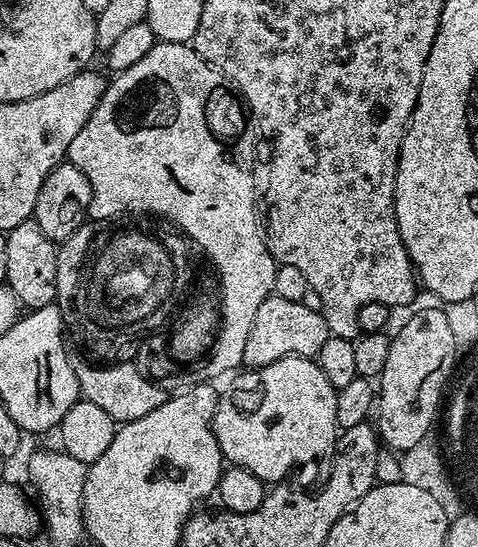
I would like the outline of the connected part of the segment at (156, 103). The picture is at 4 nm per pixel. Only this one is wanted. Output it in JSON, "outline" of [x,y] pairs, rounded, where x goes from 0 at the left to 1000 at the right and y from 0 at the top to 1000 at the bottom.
{"outline":[[[328,75],[320,82],[320,90],[312,90],[312,97],[303,97],[303,104],[295,104],[295,112],[287,112],[287,119],[278,119],[278,126],[247,132],[226,150],[224,161],[215,166],[215,176],[207,179],[186,214],[186,221],[174,230],[169,243],[161,243],[161,250],[153,250],[153,265],[144,265],[140,274],[140,291],[161,309],[169,309],[169,316],[178,316],[190,340],[190,371],[182,378],[182,393],[190,400],[234,399],[243,386],[257,386],[257,380],[316,380],[316,384],[341,386],[341,393],[351,397],[354,404],[362,404],[433,473],[435,470],[441,472],[444,483],[439,481],[439,486],[446,490],[448,501],[467,497],[469,530],[475,539],[475,598],[458,598],[454,603],[458,634],[450,640],[450,656],[441,656],[437,675],[444,689],[475,684],[481,687],[508,671],[513,622],[521,616],[521,601],[529,601],[529,580],[538,572],[546,550],[554,550],[573,528],[573,499],[579,483],[559,452],[552,424],[546,420],[546,393],[538,384],[538,335],[533,342],[536,241],[531,238],[525,241],[517,234],[517,225],[521,227],[521,205],[498,163],[458,128],[431,115],[408,95],[406,84],[387,79]]]}

